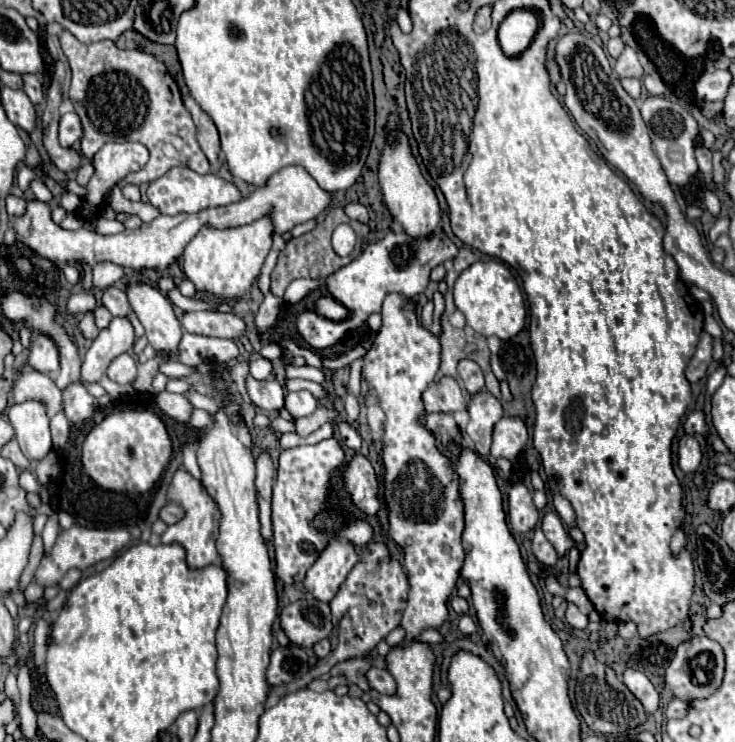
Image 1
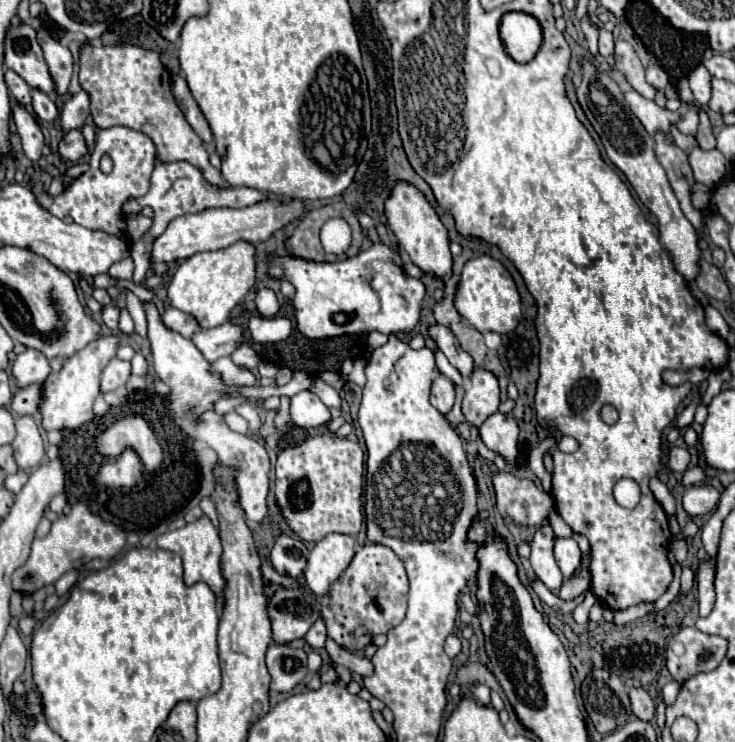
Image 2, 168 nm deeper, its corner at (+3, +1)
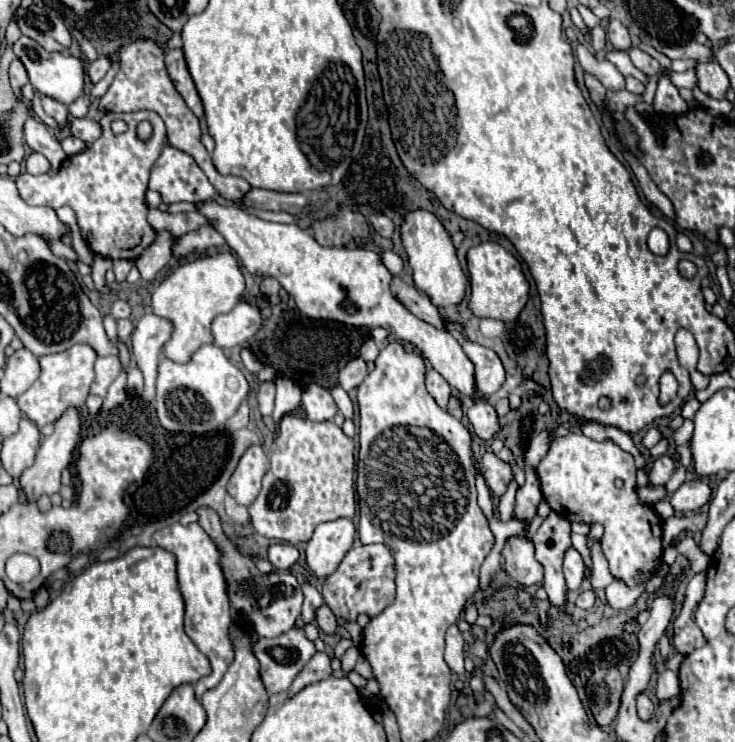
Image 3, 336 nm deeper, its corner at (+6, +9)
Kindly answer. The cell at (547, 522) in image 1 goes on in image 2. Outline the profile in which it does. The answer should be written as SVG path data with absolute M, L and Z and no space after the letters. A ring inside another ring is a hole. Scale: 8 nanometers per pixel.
M555 536L555 560L557 560L563 576L569 578L581 560L581 552L579 552L577 542L573 538Z

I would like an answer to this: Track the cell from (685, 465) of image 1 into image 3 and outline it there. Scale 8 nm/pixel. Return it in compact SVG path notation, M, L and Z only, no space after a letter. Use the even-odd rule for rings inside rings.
M660 456L654 460L650 472L648 472L648 480L650 480L650 486L656 488L656 486L664 486L670 476L674 472L674 460L670 456Z

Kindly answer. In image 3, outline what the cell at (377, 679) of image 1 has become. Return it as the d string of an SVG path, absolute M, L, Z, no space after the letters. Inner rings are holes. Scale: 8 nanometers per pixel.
M322 604L318 610L316 610L316 622L318 622L318 626L320 626L320 630L324 630L326 634L334 634L334 630L336 630L336 616L332 614L332 610L326 606L326 604Z

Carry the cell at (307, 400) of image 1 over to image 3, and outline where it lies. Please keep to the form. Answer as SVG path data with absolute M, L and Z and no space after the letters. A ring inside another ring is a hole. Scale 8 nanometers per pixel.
M310 384L308 388L302 390L302 404L304 412L312 422L324 422L332 420L338 412L338 406L330 392L318 384Z

